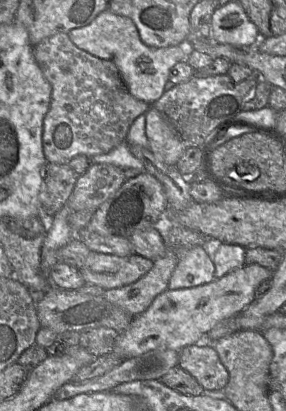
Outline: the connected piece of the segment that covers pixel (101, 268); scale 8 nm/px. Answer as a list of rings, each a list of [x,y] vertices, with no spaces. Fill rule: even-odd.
[[[91,251],[79,271],[87,284],[109,290],[136,282],[152,267],[152,260],[137,253],[120,257]]]

